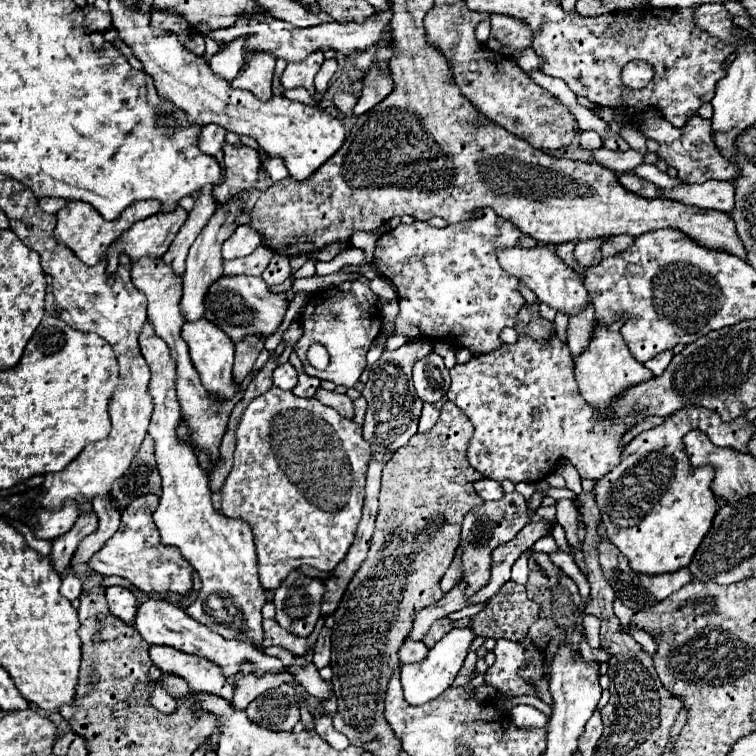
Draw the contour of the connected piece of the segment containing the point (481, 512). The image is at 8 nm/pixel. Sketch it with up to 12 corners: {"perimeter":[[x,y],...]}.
{"perimeter":[[522,494],[482,502],[462,522],[470,598],[490,580],[492,550],[528,524]]}

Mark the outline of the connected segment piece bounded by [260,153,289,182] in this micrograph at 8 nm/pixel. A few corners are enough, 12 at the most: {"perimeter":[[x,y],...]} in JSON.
{"perimeter":[[260,158],[274,182],[289,176],[279,158]]}

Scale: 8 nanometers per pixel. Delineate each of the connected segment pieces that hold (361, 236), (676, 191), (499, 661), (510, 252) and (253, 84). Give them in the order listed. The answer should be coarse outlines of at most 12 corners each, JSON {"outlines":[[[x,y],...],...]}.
{"outlines":[[[356,231],[351,244],[365,252],[361,266],[374,260],[375,232]],[[730,182],[662,188],[662,198],[732,212]],[[498,640],[486,682],[508,696],[534,696],[518,676],[520,642]],[[554,244],[500,248],[500,266],[540,302],[574,316],[582,278]],[[248,52],[232,88],[272,98],[276,54]]]}

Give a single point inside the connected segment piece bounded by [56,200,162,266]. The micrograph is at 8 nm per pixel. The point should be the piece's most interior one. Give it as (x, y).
(82, 229)

